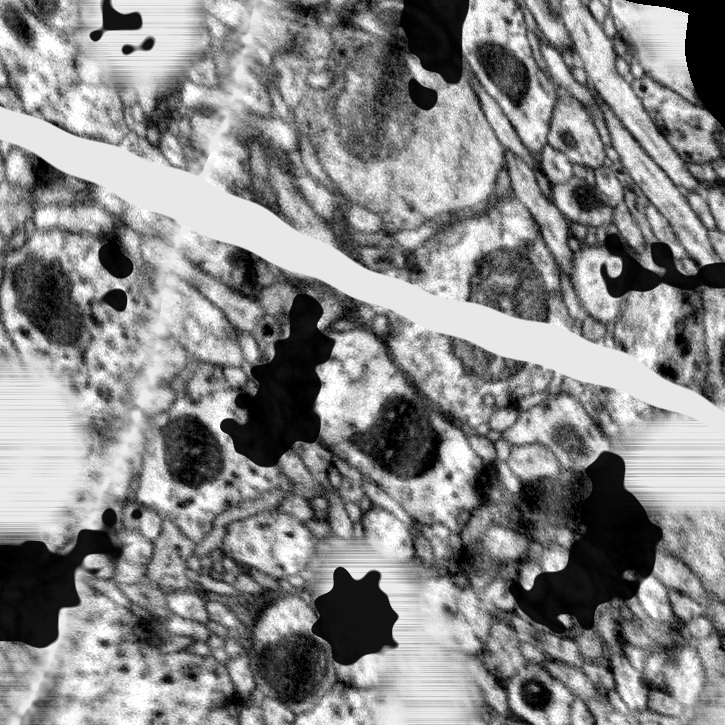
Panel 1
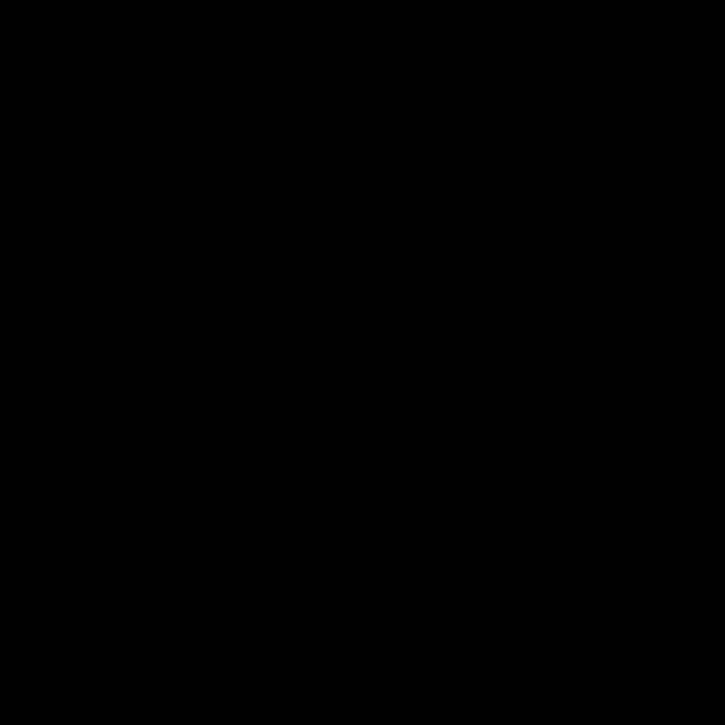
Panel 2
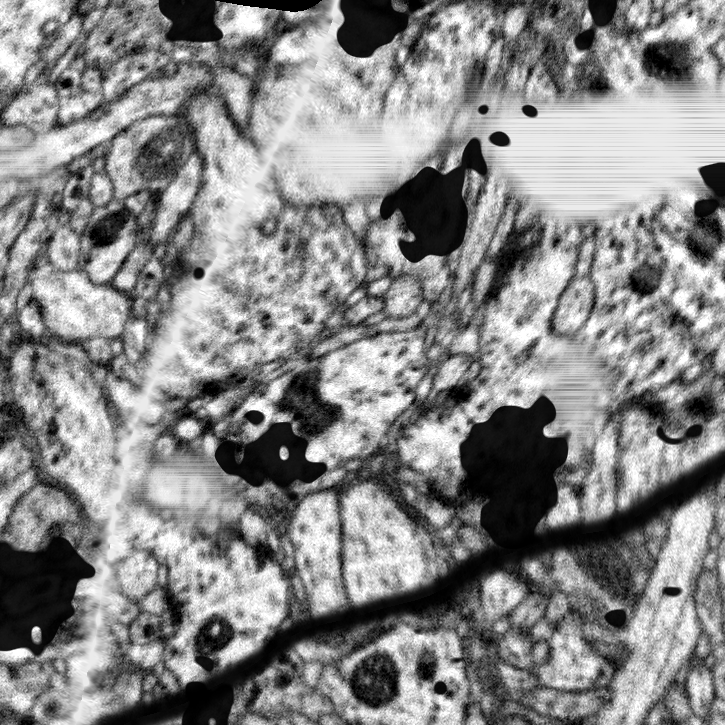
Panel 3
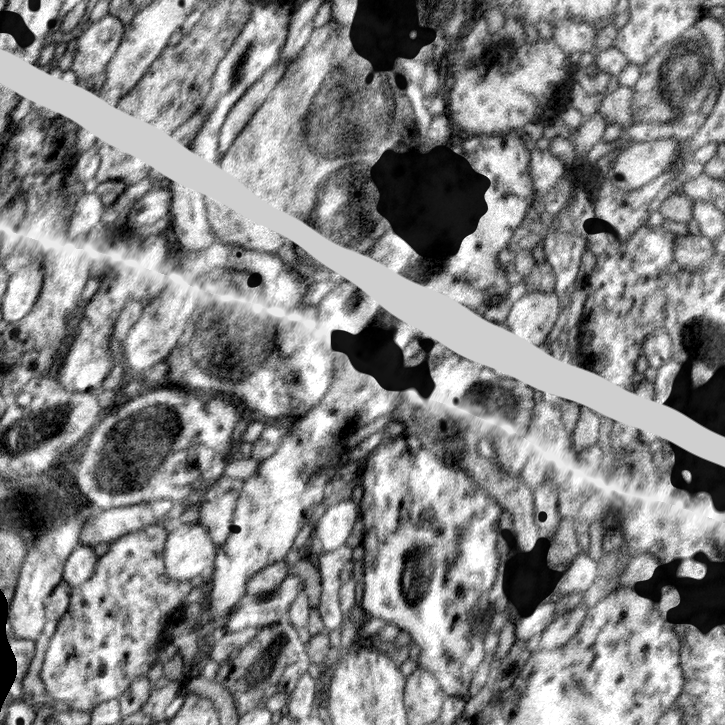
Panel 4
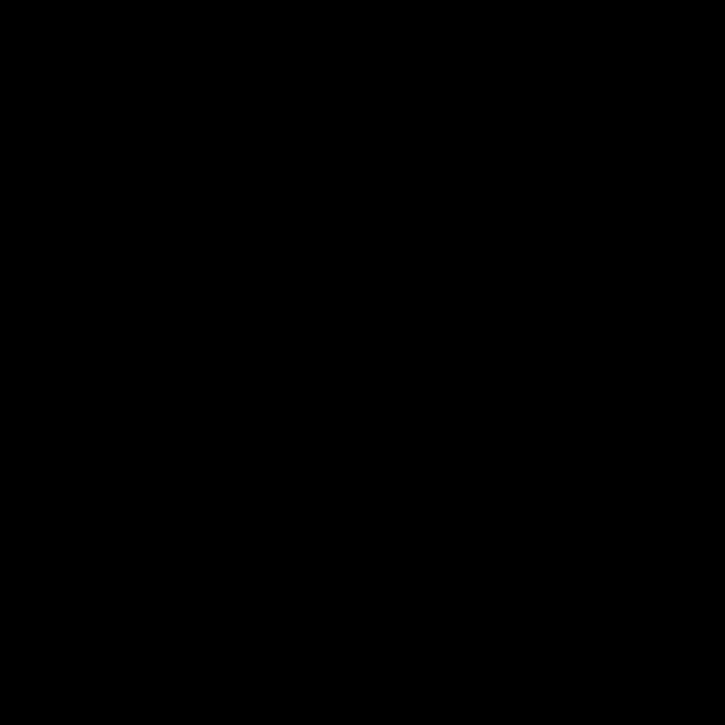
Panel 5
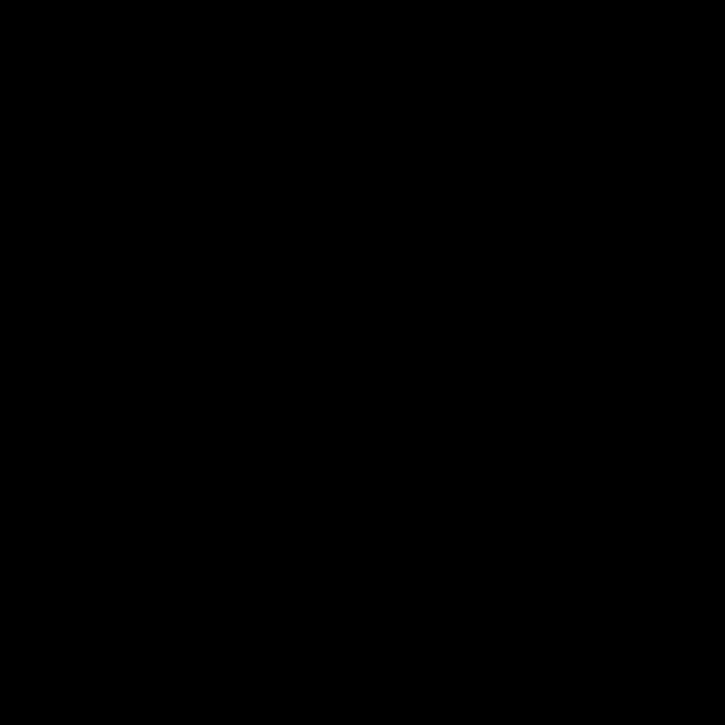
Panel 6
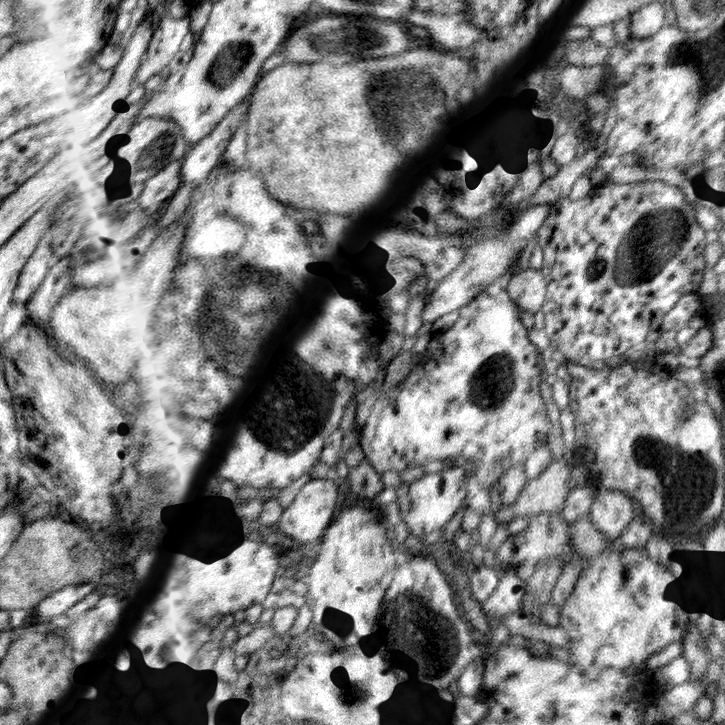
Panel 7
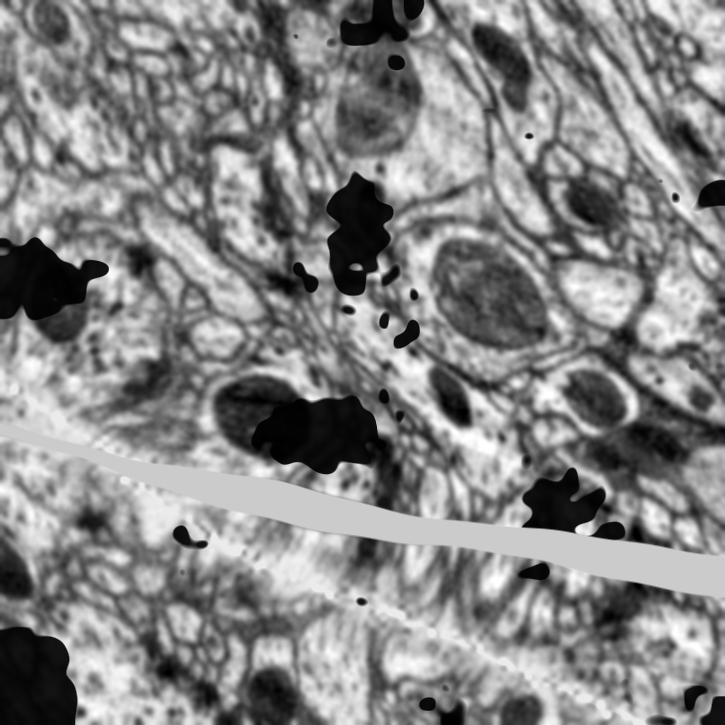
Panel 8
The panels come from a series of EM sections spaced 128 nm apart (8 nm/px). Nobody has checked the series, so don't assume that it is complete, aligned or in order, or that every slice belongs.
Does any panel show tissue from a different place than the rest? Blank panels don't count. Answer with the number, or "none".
none

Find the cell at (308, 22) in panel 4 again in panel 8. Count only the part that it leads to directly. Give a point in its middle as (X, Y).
(459, 54)

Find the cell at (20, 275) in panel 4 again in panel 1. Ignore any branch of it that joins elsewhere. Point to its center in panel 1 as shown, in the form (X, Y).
(660, 226)

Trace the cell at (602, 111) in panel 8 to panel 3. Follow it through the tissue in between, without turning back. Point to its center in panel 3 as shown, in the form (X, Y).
(126, 147)

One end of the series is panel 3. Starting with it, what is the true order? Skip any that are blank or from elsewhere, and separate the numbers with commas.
3, 7, 1, 8, 4

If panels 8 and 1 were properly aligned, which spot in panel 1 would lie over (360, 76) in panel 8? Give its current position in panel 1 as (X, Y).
(356, 89)

